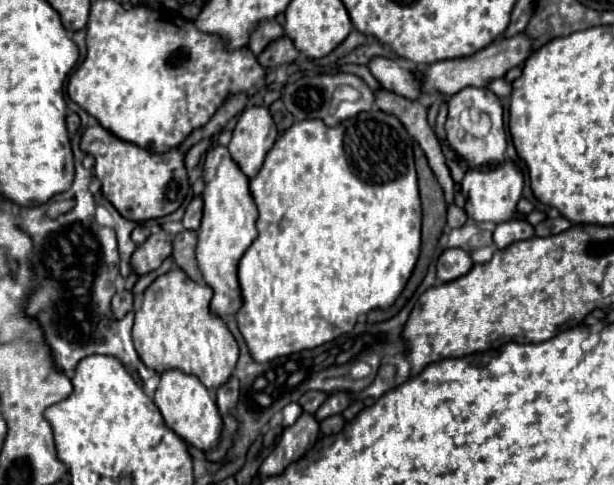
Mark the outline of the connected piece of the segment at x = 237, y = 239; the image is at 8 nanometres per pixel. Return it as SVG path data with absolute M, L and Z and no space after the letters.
M214 146L204 156L204 218L202 226L198 230L198 248L196 248L196 260L198 268L204 276L204 282L214 290L212 298L212 312L224 318L224 314L236 314L236 310L242 304L240 298L240 286L236 278L236 266L246 248L254 242L258 236L256 220L258 220L258 208L254 204L252 192L248 188L250 180L240 170L240 166L230 156L228 148Z

